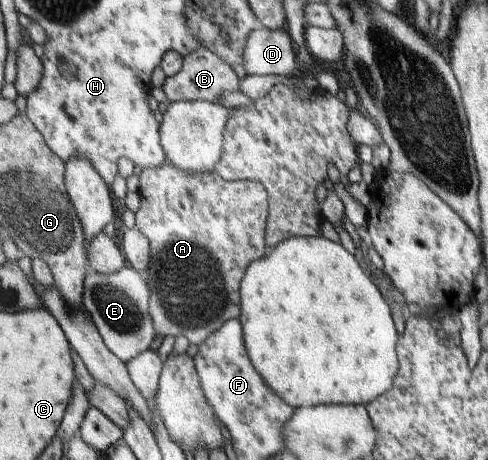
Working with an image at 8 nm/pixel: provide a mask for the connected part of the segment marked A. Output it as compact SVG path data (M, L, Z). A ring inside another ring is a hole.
M166 158L161 167L148 167L141 171L138 194L142 201L136 212L136 228L149 238L154 254L158 254L158 258L154 258L154 270L150 268L144 274L151 286L151 315L155 329L162 338L165 335L183 335L190 343L199 345L229 319L240 318L241 282L249 266L264 258L269 251L265 242L270 216L269 192L265 184L258 180L229 181L216 172L185 175Z

